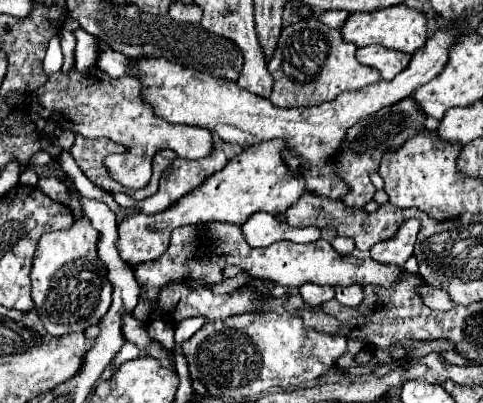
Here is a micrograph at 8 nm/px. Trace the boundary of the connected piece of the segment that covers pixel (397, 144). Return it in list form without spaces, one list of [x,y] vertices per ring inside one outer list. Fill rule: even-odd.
[[[409,96],[391,106],[385,106],[383,110],[359,120],[355,126],[351,126],[345,134],[339,154],[335,154],[335,158],[333,158],[333,174],[341,182],[345,182],[347,190],[349,190],[339,200],[351,208],[363,208],[369,200],[373,200],[375,186],[371,184],[371,174],[379,168],[383,154],[401,148],[407,140],[415,138],[421,130],[425,130],[425,120],[427,120],[427,114],[421,110],[417,100]]]

